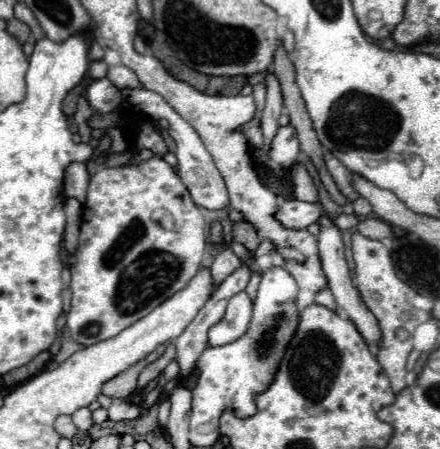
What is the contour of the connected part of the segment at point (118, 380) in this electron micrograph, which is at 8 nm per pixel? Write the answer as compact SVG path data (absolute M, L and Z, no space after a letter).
M145 358L141 362L137 362L135 366L131 366L129 370L121 372L119 376L111 378L109 382L103 384L103 394L109 398L127 398L135 388L137 388L137 376L141 374L141 370L149 364L151 360Z

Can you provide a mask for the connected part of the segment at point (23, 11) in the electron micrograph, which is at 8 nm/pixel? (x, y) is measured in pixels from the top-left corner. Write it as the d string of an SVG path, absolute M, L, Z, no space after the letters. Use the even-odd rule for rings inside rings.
M17 2L17 6L15 6L15 16L17 16L21 22L25 22L25 24L29 26L31 36L33 36L35 40L43 38L43 32L41 32L41 28L39 28L39 24L37 24L37 20L35 20L33 12L31 12L23 2Z

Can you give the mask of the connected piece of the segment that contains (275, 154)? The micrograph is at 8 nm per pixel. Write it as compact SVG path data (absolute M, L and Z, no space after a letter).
M291 124L281 126L277 136L271 142L271 152L269 152L271 160L275 160L281 168L289 170L297 162L299 152L301 152L301 148L299 148L299 140L297 140L297 134L295 134L295 128Z

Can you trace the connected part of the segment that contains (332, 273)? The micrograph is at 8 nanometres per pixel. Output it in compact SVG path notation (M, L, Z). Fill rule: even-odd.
M321 216L319 220L321 224L321 234L319 234L319 256L321 256L321 262L323 262L323 272L329 280L329 288L335 296L335 302L337 306L341 306L347 316L353 320L353 324L357 326L357 330L361 332L361 336L369 342L369 344L379 344L381 342L381 328L379 328L379 322L377 318L371 314L371 310L365 306L365 302L361 300L361 294L359 290L355 288L353 284L353 278L351 278L351 272L349 272L349 266L347 266L347 260L345 260L345 252L343 252L343 240L341 240L341 230L333 224L333 220Z

